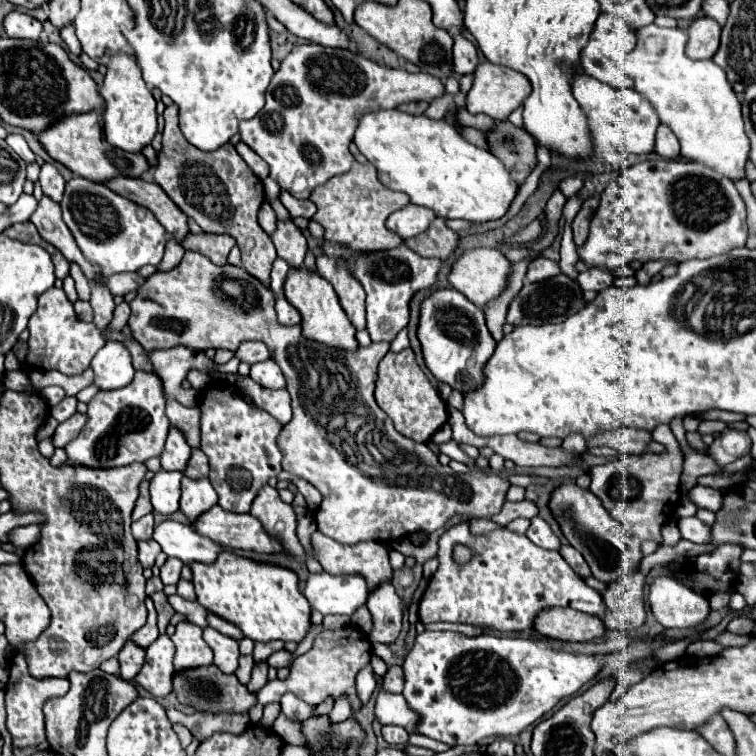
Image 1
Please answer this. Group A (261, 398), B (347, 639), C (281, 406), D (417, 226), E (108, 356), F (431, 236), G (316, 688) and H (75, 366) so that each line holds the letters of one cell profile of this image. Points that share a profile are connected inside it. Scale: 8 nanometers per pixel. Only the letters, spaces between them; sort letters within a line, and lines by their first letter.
A C
B G
D
E
F
H

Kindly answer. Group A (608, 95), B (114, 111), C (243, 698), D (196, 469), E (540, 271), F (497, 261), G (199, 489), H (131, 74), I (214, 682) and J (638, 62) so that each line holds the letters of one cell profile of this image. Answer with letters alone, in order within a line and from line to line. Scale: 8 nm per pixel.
A
B H
C I
D
E
F
G
J

